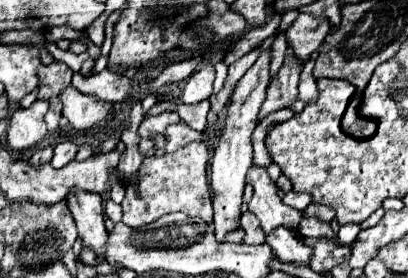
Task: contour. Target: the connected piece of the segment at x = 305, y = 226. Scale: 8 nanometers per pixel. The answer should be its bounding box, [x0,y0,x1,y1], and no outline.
[299,216,337,240]

